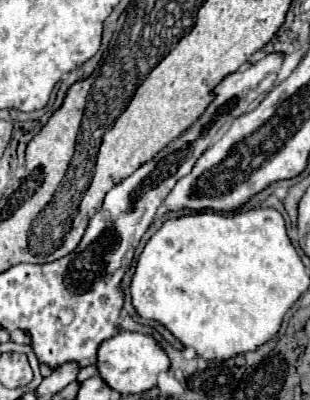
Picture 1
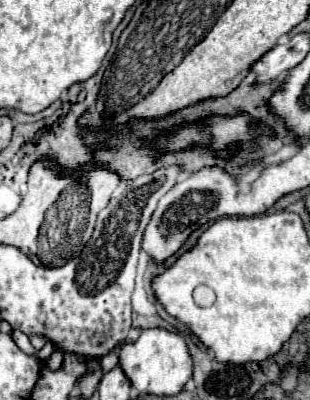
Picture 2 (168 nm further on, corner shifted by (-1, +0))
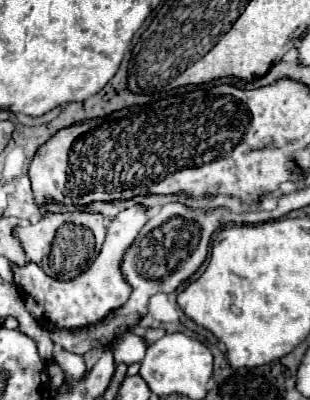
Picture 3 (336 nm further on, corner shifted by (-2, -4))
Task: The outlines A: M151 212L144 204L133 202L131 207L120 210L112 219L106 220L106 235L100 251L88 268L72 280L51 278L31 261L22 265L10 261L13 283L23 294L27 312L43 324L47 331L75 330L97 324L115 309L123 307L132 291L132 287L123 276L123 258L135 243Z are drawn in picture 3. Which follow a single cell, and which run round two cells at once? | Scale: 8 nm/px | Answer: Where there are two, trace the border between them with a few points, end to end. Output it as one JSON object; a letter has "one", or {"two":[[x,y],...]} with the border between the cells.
{"A":"one"}

